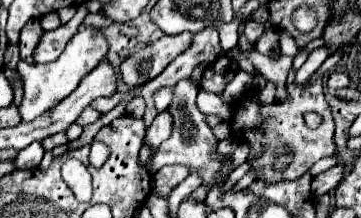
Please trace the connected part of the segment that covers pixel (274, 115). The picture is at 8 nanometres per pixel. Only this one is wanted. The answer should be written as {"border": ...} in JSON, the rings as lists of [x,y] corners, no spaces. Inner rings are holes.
{"border":[[[319,75],[315,81],[307,81],[307,83],[289,83],[287,85],[287,101],[275,101],[271,105],[263,105],[259,101],[259,91],[257,89],[247,89],[235,103],[233,103],[233,117],[231,117],[231,131],[233,137],[239,139],[243,143],[249,145],[249,171],[256,174],[257,180],[267,183],[276,183],[281,180],[299,179],[303,173],[307,173],[311,169],[311,165],[315,161],[319,161],[321,157],[331,157],[335,155],[335,141],[333,141],[333,131],[335,131],[335,123],[333,123],[333,115],[331,109],[325,101],[325,91],[323,91],[323,75]],[[305,113],[317,113],[321,115],[321,125],[317,129],[309,129],[305,125],[303,115]],[[292,153],[293,163],[289,165],[289,169],[277,171],[273,169],[273,165],[279,155]]]}

